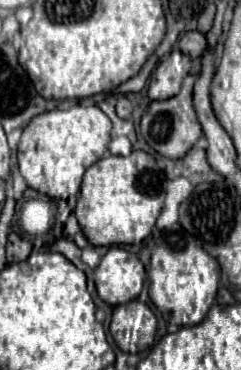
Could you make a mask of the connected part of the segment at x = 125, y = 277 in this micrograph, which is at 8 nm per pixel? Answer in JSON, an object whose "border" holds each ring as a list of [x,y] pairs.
{"border":[[[111,246],[94,270],[96,292],[110,306],[136,300],[144,278],[145,268],[138,256],[122,246]]]}

